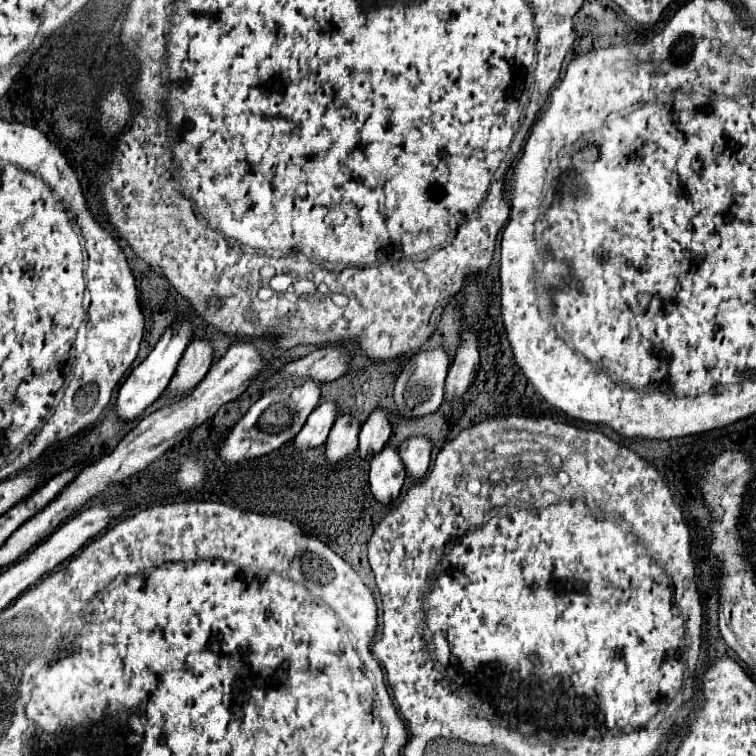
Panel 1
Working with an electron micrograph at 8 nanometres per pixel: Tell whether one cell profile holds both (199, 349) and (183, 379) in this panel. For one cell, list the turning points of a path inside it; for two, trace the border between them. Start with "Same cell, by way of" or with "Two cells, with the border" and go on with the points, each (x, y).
Same cell, by way of (194, 368)

